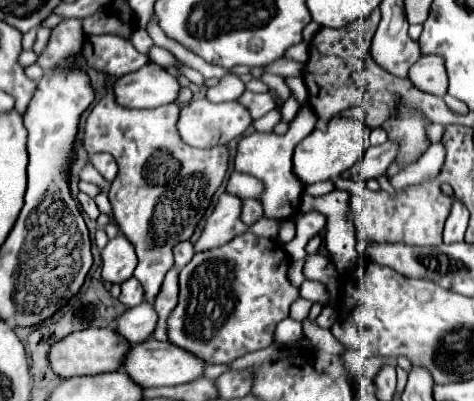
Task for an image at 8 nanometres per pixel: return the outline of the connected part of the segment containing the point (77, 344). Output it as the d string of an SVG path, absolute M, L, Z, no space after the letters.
M85 328L55 342L49 350L49 364L51 364L51 370L61 378L113 372L121 368L121 360L125 358L125 352L129 350L129 346L131 344L125 342L125 338L117 336L117 332L111 328Z

